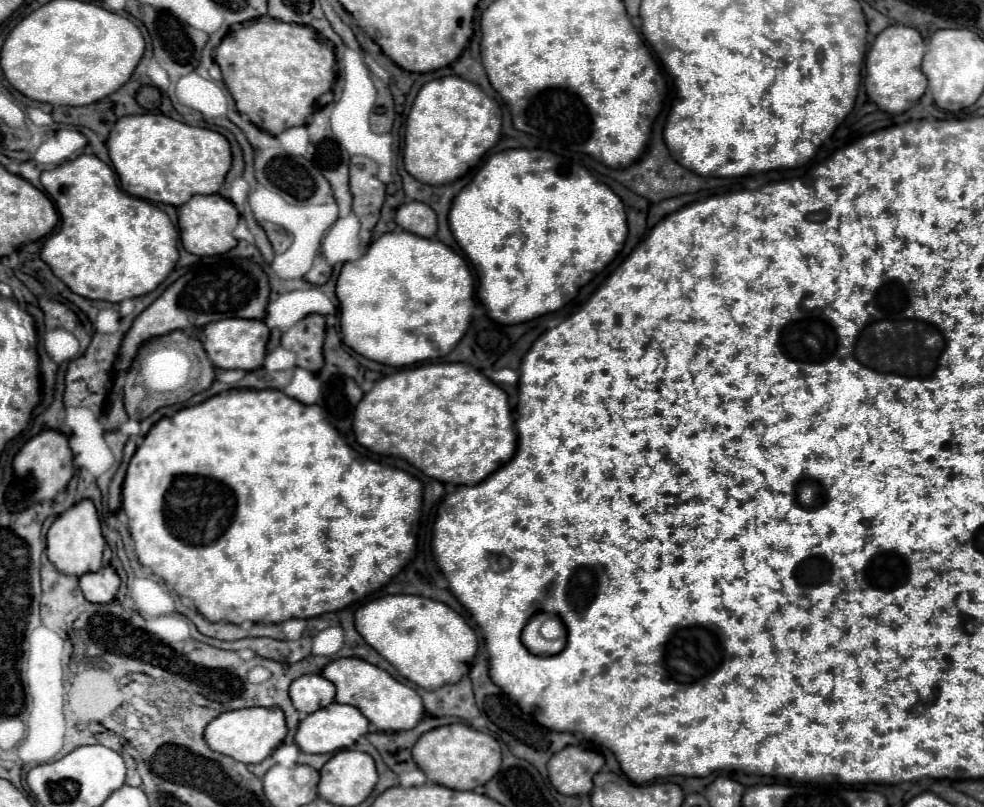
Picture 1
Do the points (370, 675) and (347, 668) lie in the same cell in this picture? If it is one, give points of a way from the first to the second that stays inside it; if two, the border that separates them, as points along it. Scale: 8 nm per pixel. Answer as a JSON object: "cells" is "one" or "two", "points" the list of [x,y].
{"cells":"one","points":[[358,669]]}

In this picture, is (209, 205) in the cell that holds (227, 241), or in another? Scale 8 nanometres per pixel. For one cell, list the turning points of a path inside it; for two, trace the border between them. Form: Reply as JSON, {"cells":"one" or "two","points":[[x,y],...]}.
{"cells":"one","points":[[223,222]]}

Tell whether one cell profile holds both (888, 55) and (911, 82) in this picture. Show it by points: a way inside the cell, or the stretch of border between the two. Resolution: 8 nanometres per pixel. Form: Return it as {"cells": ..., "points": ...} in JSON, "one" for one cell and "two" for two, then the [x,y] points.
{"cells":"one","points":[[904,69]]}

